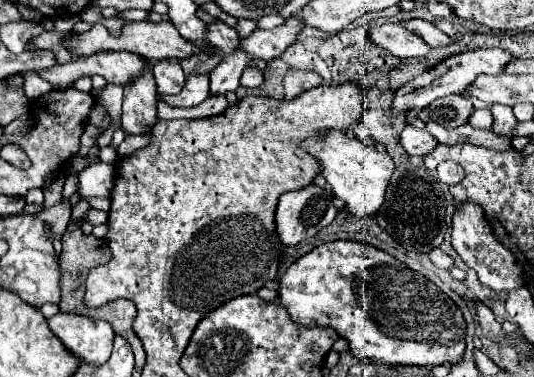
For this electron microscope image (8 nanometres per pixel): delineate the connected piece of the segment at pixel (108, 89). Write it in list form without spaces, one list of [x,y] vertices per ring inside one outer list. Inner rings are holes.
[[[107,83],[105,89],[99,93],[97,97],[99,105],[105,107],[105,111],[111,115],[111,125],[119,121],[121,117],[121,101],[123,101],[123,87],[115,85],[115,83]]]

